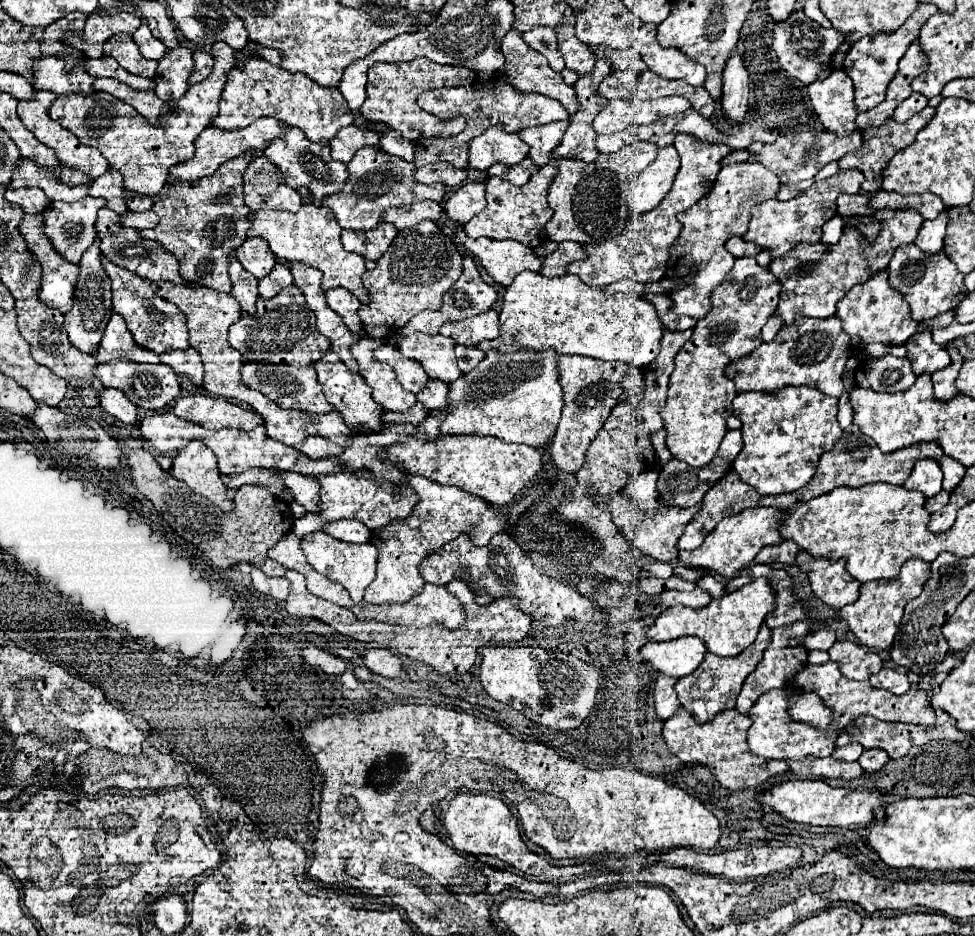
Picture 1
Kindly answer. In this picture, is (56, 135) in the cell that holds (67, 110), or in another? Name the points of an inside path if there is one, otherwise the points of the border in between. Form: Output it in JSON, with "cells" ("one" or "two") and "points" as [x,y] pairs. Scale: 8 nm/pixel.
{"cells":"two","points":[[58,95],[51,104],[48,115],[55,122],[63,126],[63,128],[77,136],[83,144],[96,148],[107,159],[110,168]]}

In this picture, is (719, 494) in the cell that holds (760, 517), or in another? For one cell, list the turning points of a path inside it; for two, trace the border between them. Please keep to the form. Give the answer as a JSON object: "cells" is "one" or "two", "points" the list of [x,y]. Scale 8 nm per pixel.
{"cells":"two","points":[[680,551],[696,550],[723,518],[738,514],[745,510],[745,508],[777,508]]}

